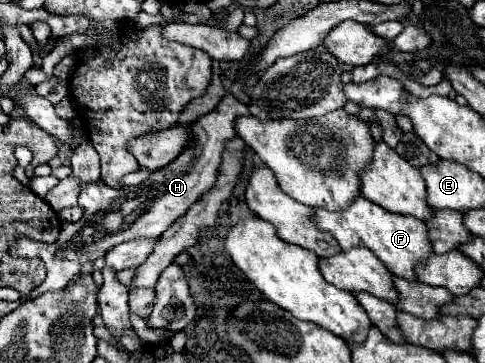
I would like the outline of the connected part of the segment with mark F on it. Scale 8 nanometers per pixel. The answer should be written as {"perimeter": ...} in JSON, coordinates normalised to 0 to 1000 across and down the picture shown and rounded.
{"perimeter":[[[730,543],[730,554],[718,565],[718,576],[705,576],[705,581],[676,581],[676,576],[656,570],[643,587],[643,614],[660,636],[680,642],[705,686],[722,686],[726,675],[759,680],[796,730],[796,741],[804,752],[816,752],[821,763],[833,763],[841,774],[858,769],[854,730],[870,708],[878,713],[891,697],[891,680],[882,675],[887,664],[878,647],[874,609],[866,609],[849,592],[804,587],[751,543]]]}

